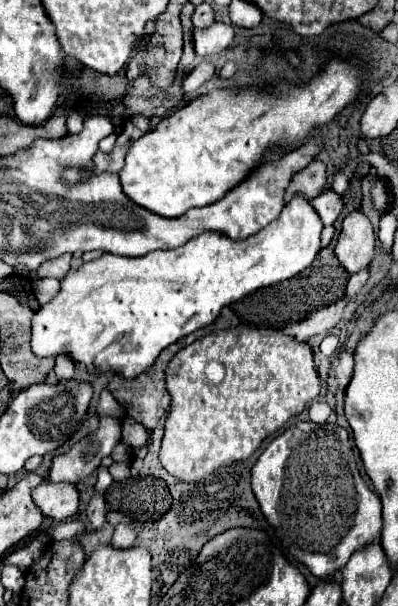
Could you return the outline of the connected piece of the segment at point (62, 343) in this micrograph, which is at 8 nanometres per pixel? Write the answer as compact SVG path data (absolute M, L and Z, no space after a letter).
M294 194L276 220L244 240L232 240L222 232L208 230L176 250L148 252L138 258L102 254L98 260L84 262L80 270L70 270L54 300L36 312L32 318L32 352L40 358L68 352L74 362L84 364L92 372L96 366L100 372L114 370L132 378L152 366L166 346L214 322L224 306L306 270L320 252L322 228L324 224L310 200L304 194Z

